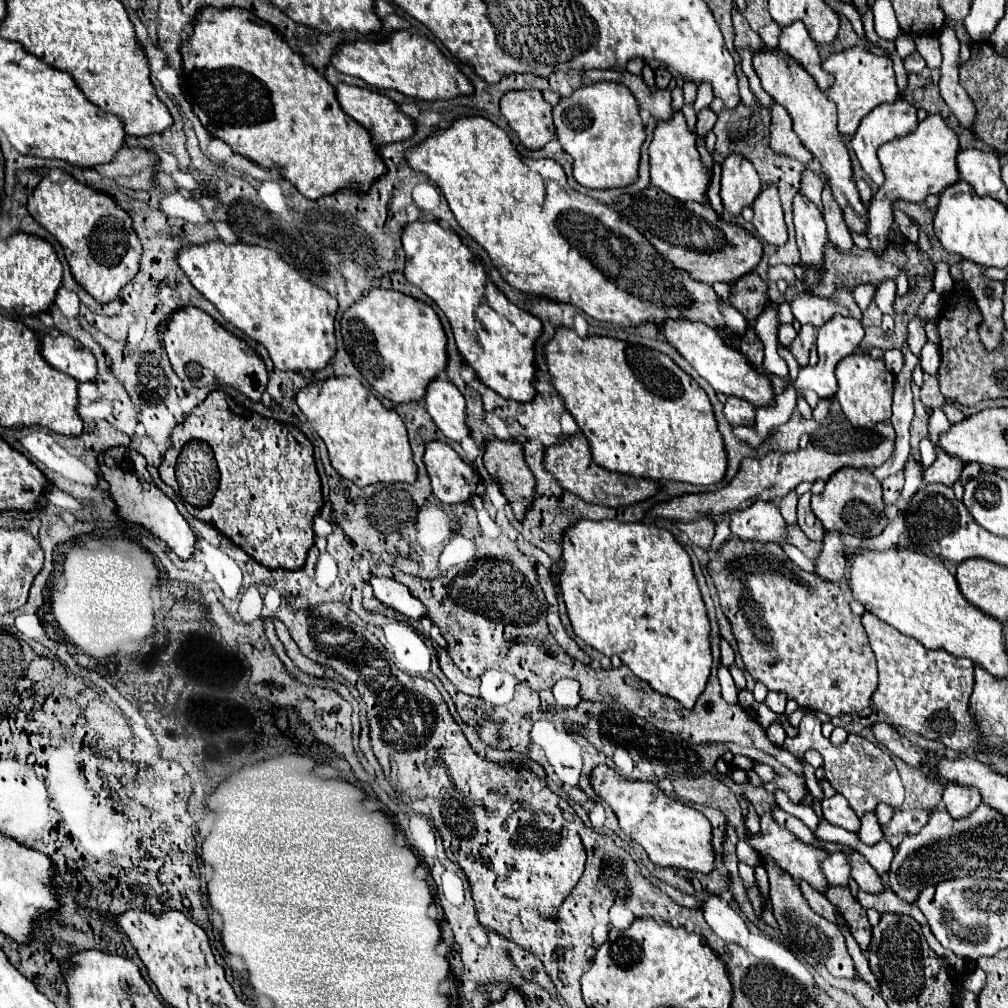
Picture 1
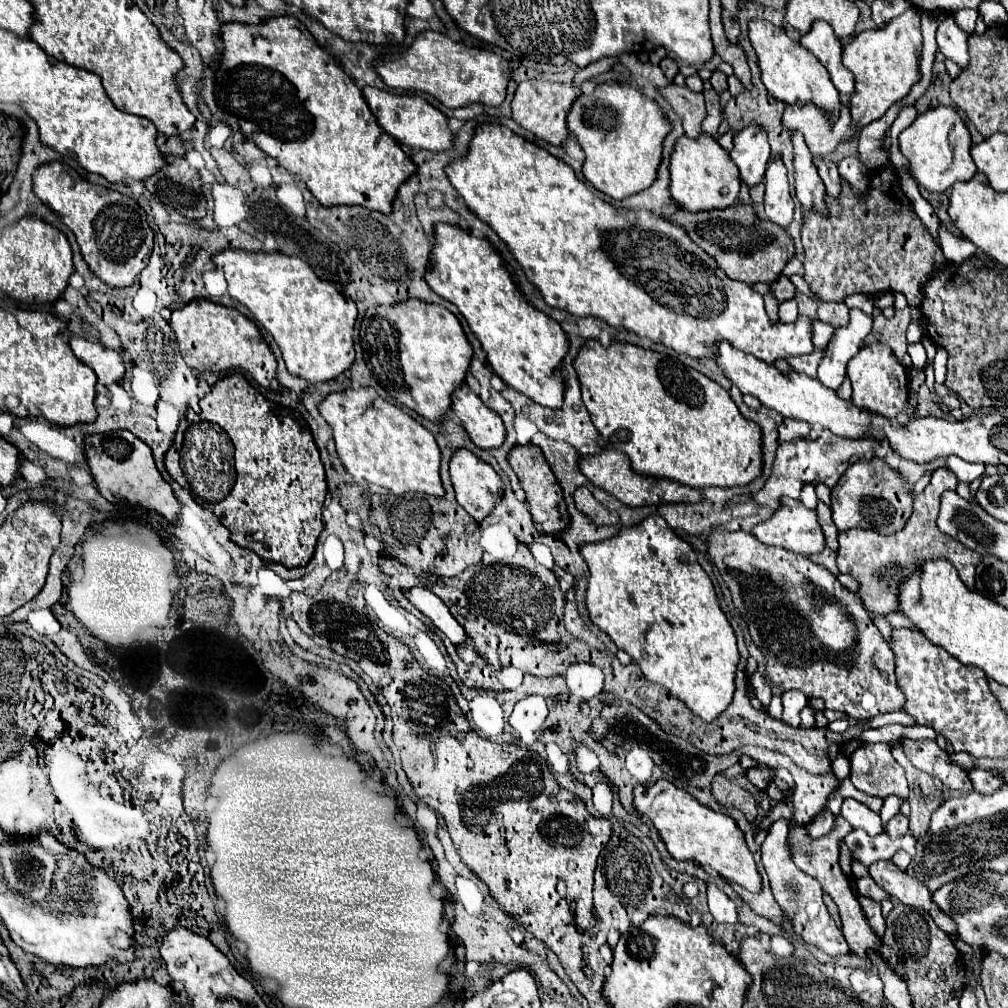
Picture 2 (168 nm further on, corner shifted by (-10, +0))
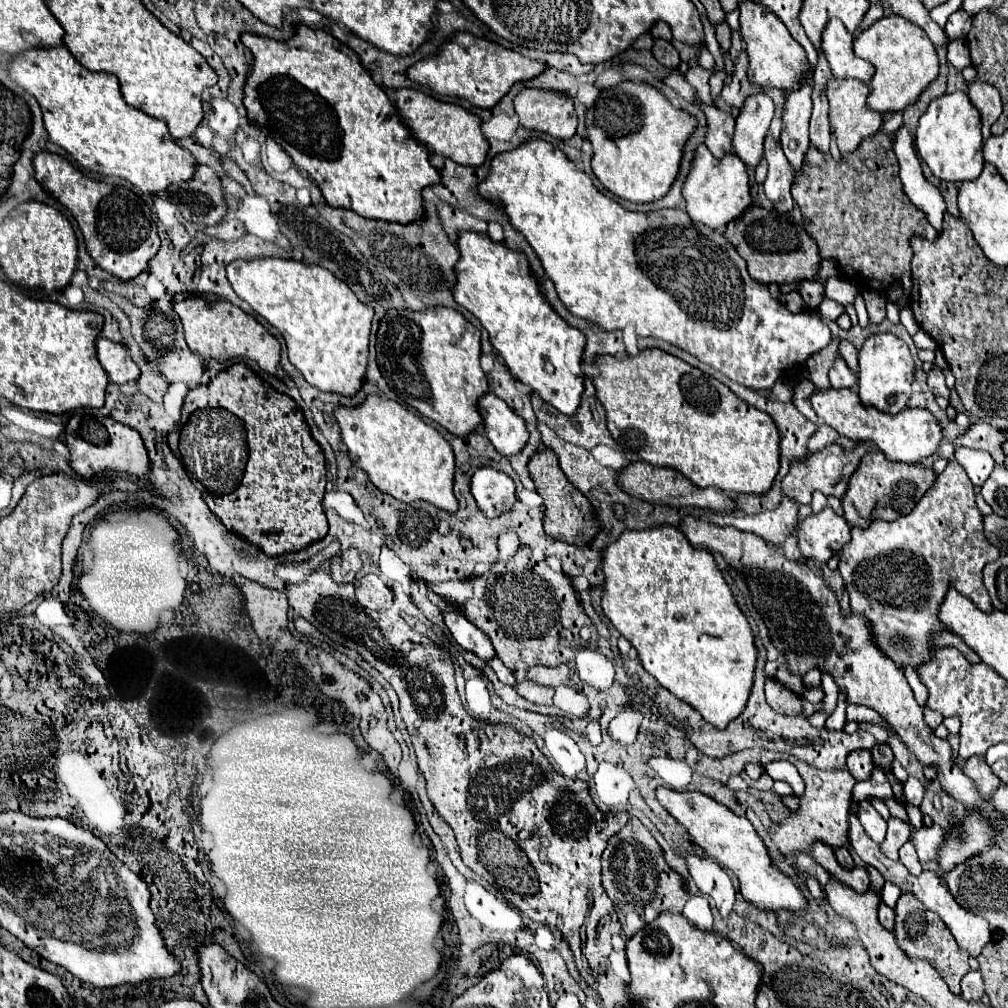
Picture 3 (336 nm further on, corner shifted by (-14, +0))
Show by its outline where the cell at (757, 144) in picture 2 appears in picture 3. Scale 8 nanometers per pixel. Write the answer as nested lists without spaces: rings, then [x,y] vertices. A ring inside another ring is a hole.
[[[766,93],[750,95],[736,119],[734,131],[734,153],[748,165],[756,167],[764,155],[764,137],[774,117],[774,103]]]

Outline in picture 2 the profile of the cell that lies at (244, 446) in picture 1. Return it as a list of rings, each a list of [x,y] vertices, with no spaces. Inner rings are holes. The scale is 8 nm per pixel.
[[[240,373],[220,379],[212,387],[212,391],[204,399],[200,399],[198,407],[200,407],[198,413],[188,411],[186,419],[190,423],[194,421],[216,423],[222,427],[222,431],[226,431],[232,437],[232,443],[234,443],[236,483],[226,495],[226,499],[212,503],[208,509],[222,521],[222,525],[230,529],[232,541],[236,545],[252,549],[264,561],[280,563],[288,569],[304,567],[312,559],[316,541],[324,529],[320,517],[322,517],[322,505],[326,499],[326,475],[308,423],[302,419],[302,415],[298,423],[292,411],[268,401]]]

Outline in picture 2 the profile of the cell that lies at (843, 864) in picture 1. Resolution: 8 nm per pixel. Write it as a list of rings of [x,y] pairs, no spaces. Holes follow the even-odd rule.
[[[854,829],[844,837],[844,843],[852,853],[852,861],[860,861],[864,867],[870,867],[874,861],[880,859],[892,859],[892,855],[900,849],[904,849],[910,855],[914,855],[916,851],[914,849],[916,839],[910,833],[898,839],[890,839],[886,833],[880,833],[878,837],[870,837],[862,829]]]

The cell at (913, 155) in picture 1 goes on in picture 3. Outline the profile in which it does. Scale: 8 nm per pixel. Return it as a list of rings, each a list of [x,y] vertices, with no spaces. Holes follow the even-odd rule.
[[[964,91],[948,93],[930,103],[926,113],[920,117],[916,131],[916,147],[926,165],[938,179],[944,181],[972,181],[982,173],[982,135],[980,135],[980,113]]]

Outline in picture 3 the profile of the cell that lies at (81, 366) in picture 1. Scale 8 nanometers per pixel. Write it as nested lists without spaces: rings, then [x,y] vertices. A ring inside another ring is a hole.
[[[98,337],[98,361],[106,369],[108,377],[116,385],[136,381],[140,377],[140,367],[132,361],[128,349],[122,343],[114,343],[106,337]]]

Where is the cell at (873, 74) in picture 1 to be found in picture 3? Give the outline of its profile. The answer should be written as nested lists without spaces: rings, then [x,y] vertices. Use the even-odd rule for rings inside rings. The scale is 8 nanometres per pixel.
[[[894,13],[882,17],[866,31],[862,31],[854,39],[854,53],[876,67],[876,73],[870,81],[872,91],[868,97],[868,105],[870,109],[880,113],[904,111],[908,105],[914,105],[920,93],[938,77],[940,71],[936,49],[926,33],[918,25]]]

